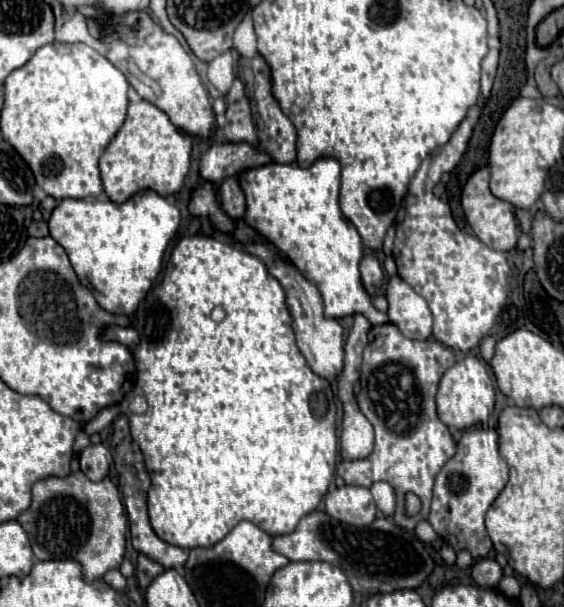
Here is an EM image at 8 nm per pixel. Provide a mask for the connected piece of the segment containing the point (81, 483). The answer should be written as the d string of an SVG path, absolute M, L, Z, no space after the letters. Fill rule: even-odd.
M78 471L66 477L36 481L32 487L32 505L20 513L18 523L28 533L36 559L76 559L88 583L122 565L128 521L120 493L108 477L94 483Z

